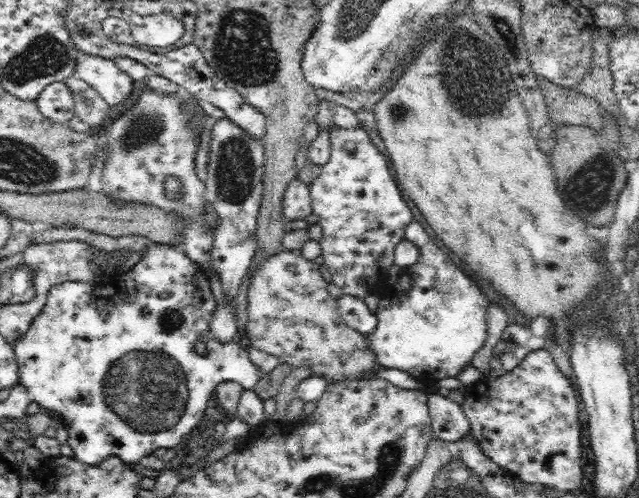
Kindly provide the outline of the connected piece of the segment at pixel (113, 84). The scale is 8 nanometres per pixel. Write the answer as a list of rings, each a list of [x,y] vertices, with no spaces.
[[[80,52],[75,72],[103,97],[110,106],[119,105],[129,97],[133,79],[113,61]]]

